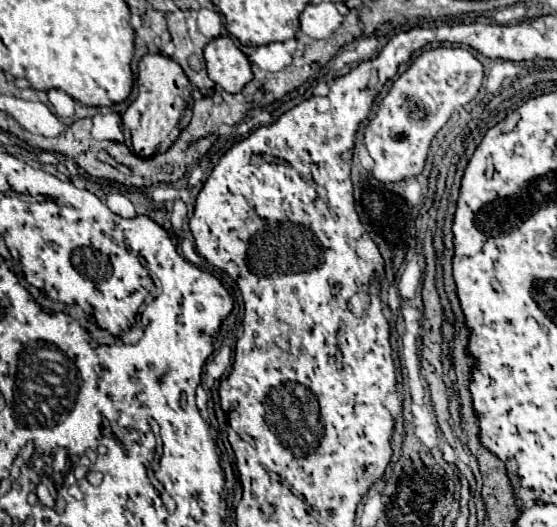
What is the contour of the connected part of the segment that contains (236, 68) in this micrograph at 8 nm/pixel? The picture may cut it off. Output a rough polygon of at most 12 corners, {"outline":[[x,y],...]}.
{"outline":[[230,37],[204,47],[208,77],[228,93],[252,81],[250,61]]}

